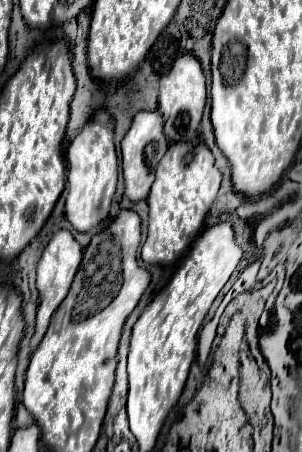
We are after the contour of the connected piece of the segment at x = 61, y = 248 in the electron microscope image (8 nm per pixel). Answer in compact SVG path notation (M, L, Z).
M60 229L58 233L54 233L52 239L48 241L48 245L44 247L42 257L38 261L38 277L36 277L36 287L38 287L38 293L40 293L40 307L38 307L38 315L36 315L36 331L34 331L34 337L32 337L32 349L36 349L38 343L42 341L52 313L58 309L58 305L66 297L80 261L82 261L82 247L72 237L72 233L66 231L66 229Z

